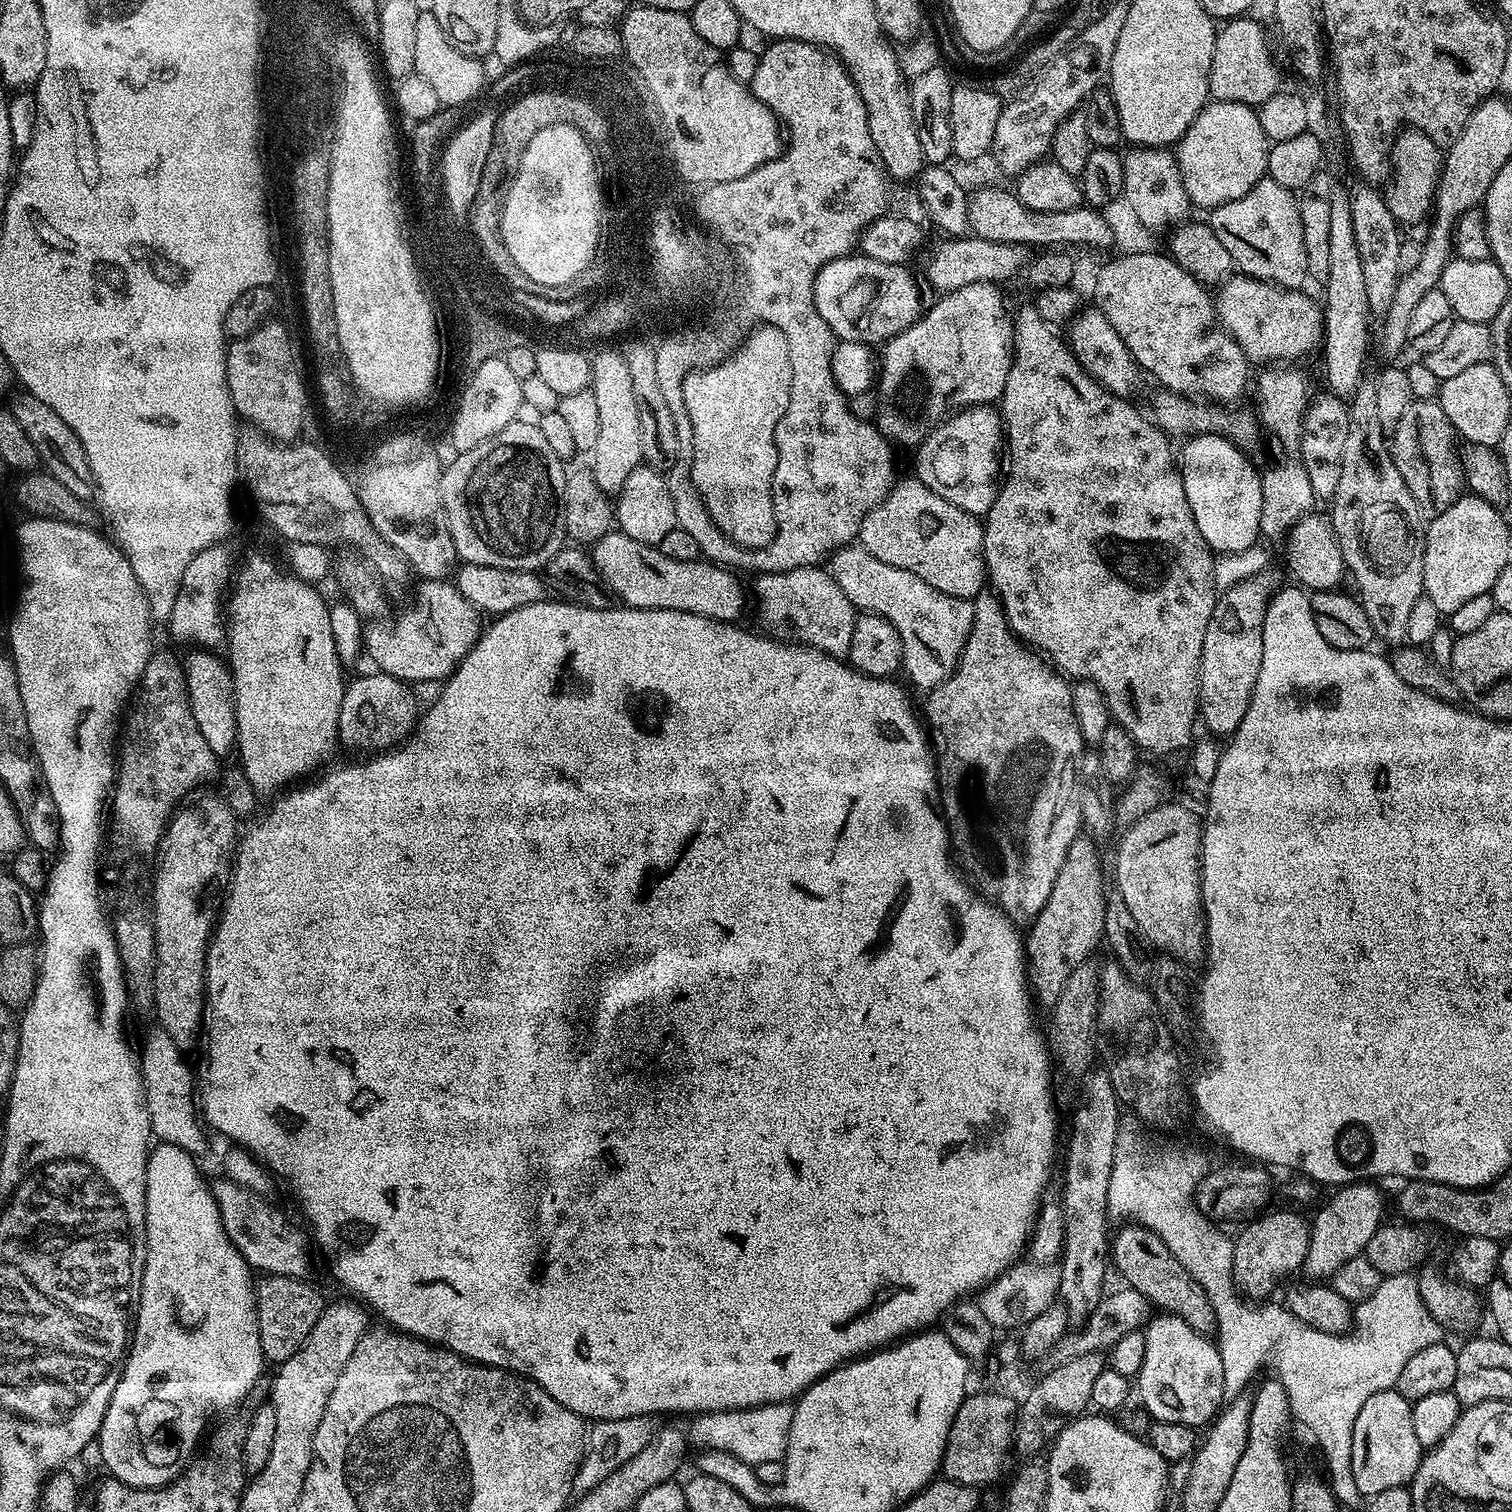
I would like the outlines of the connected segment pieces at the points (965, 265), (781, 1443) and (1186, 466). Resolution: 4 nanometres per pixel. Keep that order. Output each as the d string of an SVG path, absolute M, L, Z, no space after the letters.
M973 235L967 238L948 238L944 241L945 244L933 254L932 261L928 264L928 280L940 294L957 292L962 286L970 286L970 282L1003 285L1003 280L1012 280L1019 272L1021 275L1030 259L1029 249L1023 244L990 242Z
M763 1404L757 1408L739 1408L733 1412L706 1412L686 1428L689 1441L697 1444L700 1450L722 1450L734 1454L743 1464L755 1466L762 1462L778 1462L786 1454L786 1442L790 1434L793 1405Z
M1199 433L1191 437L1180 453L1180 469L1183 478L1183 489L1190 504L1191 513L1202 531L1202 536L1218 554L1232 554L1255 545L1260 536L1259 519L1254 518L1262 506L1261 473L1250 462L1249 458L1229 437L1221 433Z

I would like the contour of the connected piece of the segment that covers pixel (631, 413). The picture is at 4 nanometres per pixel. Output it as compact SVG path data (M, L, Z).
M600 352L591 357L592 379L590 387L598 402L598 442L590 453L590 467L594 482L607 494L619 494L622 482L630 478L630 470L641 467L642 434L638 426L638 402L634 402L634 390L630 390L630 372L621 353Z

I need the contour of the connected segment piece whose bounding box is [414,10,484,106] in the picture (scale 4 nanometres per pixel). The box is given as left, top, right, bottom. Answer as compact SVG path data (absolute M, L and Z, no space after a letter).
M431 10L421 11L414 41L414 72L415 75L426 78L430 86L434 86L441 105L464 106L467 100L472 100L479 94L480 87L484 84L484 68L480 64L483 63L477 57L467 56L449 42Z

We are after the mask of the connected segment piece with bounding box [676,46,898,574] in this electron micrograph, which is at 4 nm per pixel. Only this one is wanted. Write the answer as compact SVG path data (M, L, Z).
M776 46L780 48L768 48L765 52L759 53L760 61L754 70L754 78L750 82L750 87L754 95L767 106L771 112L776 113L777 117L786 127L790 143L780 159L772 160L768 164L763 164L761 168L756 168L750 174L746 174L737 180L731 180L725 184L711 185L710 195L707 196L707 208L714 212L717 221L724 230L724 235L731 236L737 242L742 243L742 254L745 255L745 263L748 264L748 272L752 272L752 280L756 280L756 296L768 296L768 316L776 320L772 326L779 330L786 338L786 346L790 350L790 366L792 367L792 389L790 390L790 406L786 406L786 414L776 427L776 449L778 450L778 466L774 472L771 498L773 500L774 514L777 516L777 536L769 545L762 549L741 548L739 545L732 543L727 537L720 532L719 528L712 524L707 510L703 506L696 508L677 507L676 523L682 530L687 530L691 536L698 542L698 550L701 557L707 558L711 563L721 566L727 566L732 570L741 570L740 568L749 568L752 574L763 574L766 572L785 572L786 570L798 570L799 568L814 568L823 565L831 557L832 553L840 551L841 548L847 548L859 537L860 527L870 514L870 510L877 508L880 503L888 497L888 491L892 489L893 484L898 479L896 473L896 464L892 461L893 445L875 423L867 420L861 420L850 407L849 397L840 391L839 385L836 384L836 378L832 373L832 351L836 347L837 337L832 335L830 326L826 318L816 309L814 288L816 286L816 276L822 268L830 261L837 260L843 256L853 255L861 243L865 229L871 227L872 223L880 219L889 211L888 208L888 184L890 177L887 169L884 168L882 158L878 154L878 146L874 146L874 138L870 138L870 122L866 114L866 106L860 97L860 91L856 89L856 84L851 76L848 75L848 69L836 59L835 55L829 54L823 48L815 46Z

